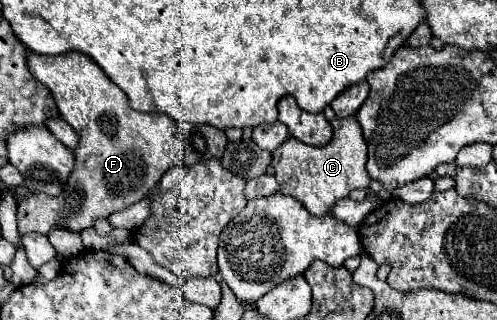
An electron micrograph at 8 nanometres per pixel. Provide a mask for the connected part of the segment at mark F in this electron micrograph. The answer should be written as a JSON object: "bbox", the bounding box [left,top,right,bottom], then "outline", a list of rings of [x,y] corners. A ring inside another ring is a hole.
{"bbox":[19,49,183,237],"outline":[[[27,49],[27,65],[33,77],[51,91],[61,117],[79,133],[79,149],[75,149],[75,169],[61,197],[31,193],[19,203],[19,237],[33,231],[49,233],[53,225],[79,233],[91,227],[95,217],[111,215],[147,197],[161,175],[183,157],[177,121],[159,113],[135,111],[127,95],[81,51],[39,55]]]}

